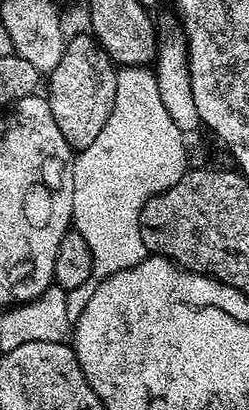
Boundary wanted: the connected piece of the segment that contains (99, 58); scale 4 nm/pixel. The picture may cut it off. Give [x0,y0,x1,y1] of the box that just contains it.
[46,33,117,152]

